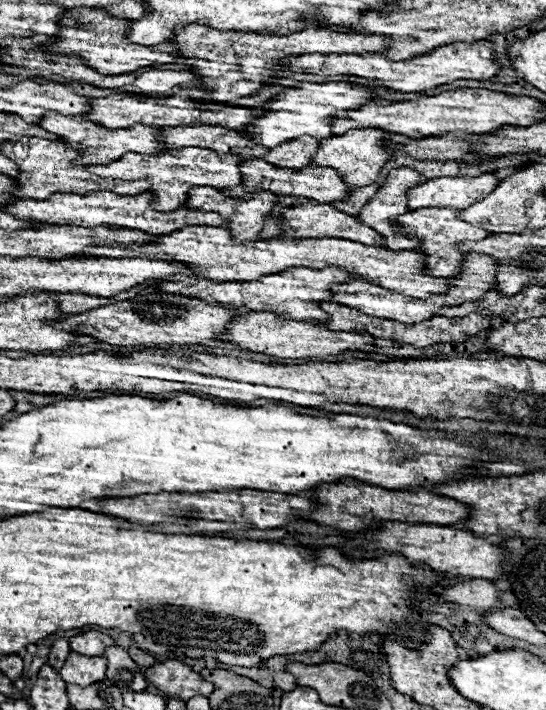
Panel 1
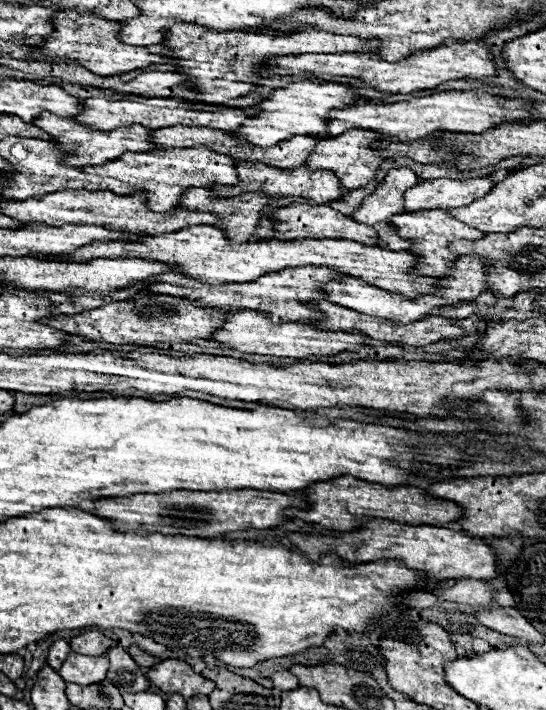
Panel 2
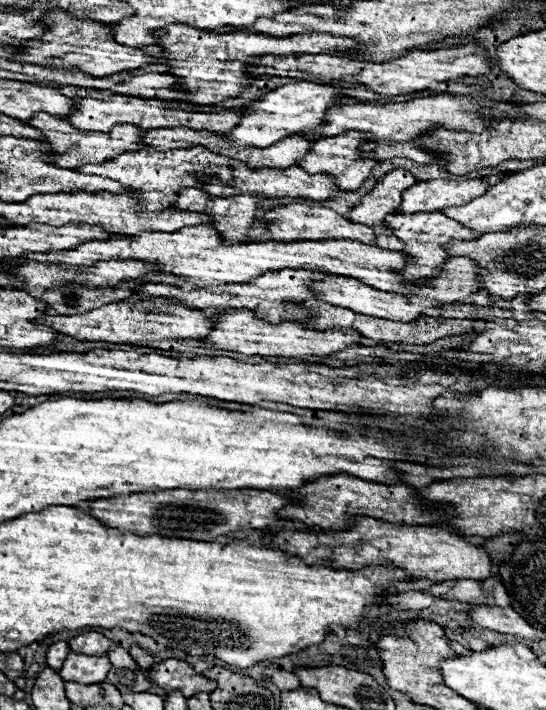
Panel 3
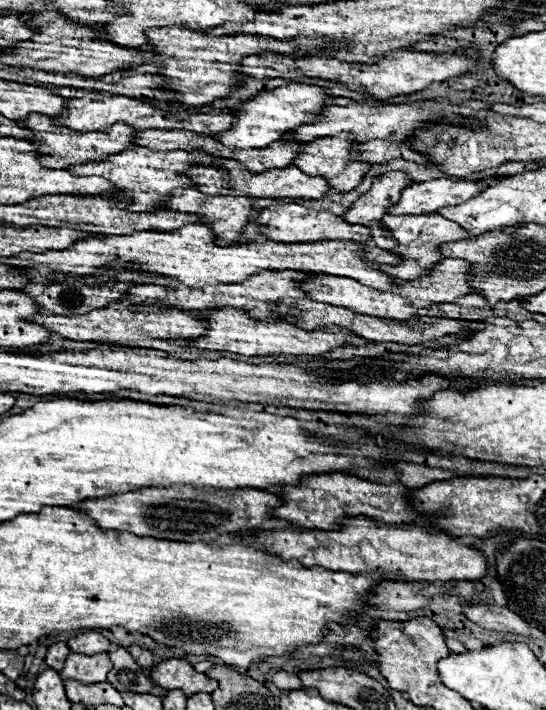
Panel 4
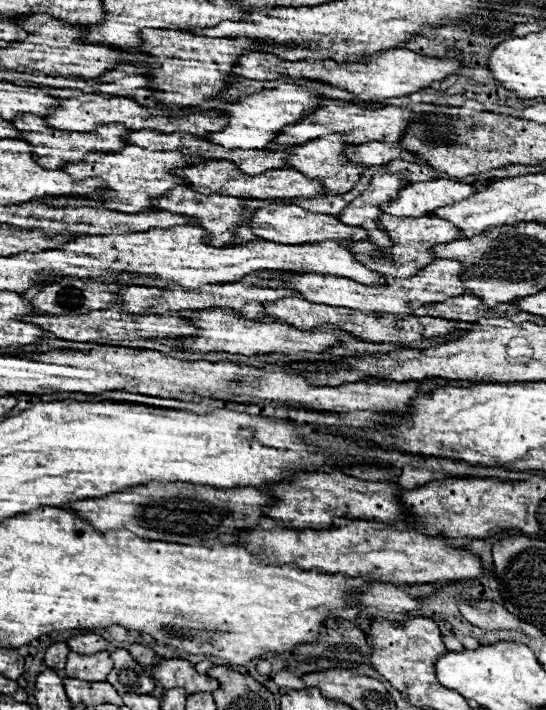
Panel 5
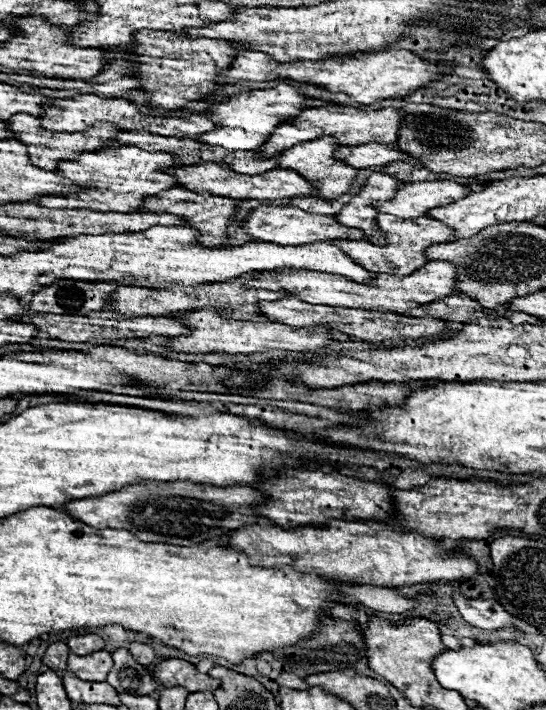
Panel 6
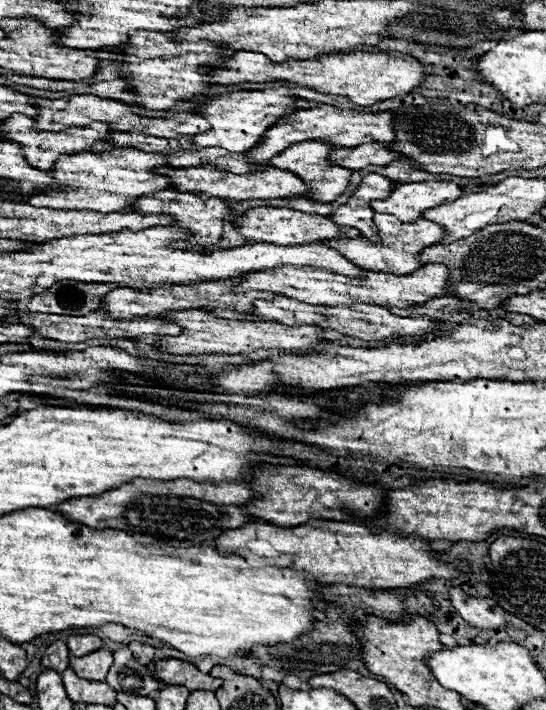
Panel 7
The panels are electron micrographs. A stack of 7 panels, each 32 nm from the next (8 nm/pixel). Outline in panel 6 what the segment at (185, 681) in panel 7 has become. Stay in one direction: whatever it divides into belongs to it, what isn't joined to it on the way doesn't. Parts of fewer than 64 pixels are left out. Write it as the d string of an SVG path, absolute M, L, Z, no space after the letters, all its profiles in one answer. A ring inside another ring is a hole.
M178 658L162 660L154 666L154 678L164 686L184 686L188 692L216 690L220 686L218 678L200 674L194 664Z

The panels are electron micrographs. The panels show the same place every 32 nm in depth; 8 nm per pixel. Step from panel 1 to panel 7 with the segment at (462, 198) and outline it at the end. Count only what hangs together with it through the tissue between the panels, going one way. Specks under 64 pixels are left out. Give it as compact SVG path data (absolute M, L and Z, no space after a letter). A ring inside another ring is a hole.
M412 182L398 184L386 200L374 200L370 206L374 212L392 214L402 222L414 222L422 216L424 210L454 202L460 196L462 188L454 182Z

